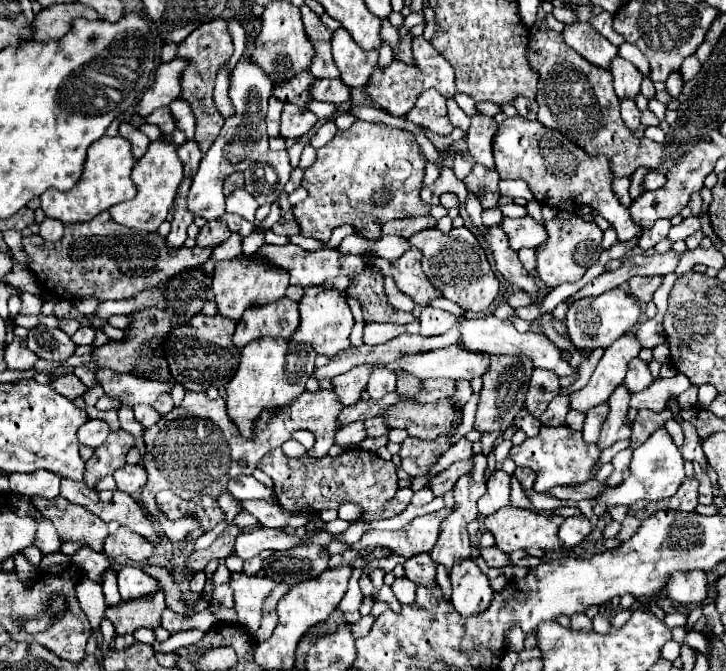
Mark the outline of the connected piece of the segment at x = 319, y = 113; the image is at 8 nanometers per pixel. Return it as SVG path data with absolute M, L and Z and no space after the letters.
M311 100L309 102L309 110L314 112L318 118L330 118L331 115L336 111L335 104L328 104L325 102L319 102Z

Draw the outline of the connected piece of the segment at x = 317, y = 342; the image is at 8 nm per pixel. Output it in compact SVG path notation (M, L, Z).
M310 286L304 290L302 300L298 302L300 308L300 326L292 334L292 342L304 342L310 344L318 354L334 356L340 350L346 350L350 346L350 330L354 326L354 318L348 306L348 294L342 290L326 290L322 286Z

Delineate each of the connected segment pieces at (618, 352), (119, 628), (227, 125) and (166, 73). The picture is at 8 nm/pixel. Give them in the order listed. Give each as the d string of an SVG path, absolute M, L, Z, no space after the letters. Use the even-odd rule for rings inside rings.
M624 334L612 346L608 346L588 386L570 394L572 408L580 412L588 412L592 406L606 402L608 394L618 384L624 382L624 376L628 372L628 362L638 356L640 348L642 346L634 334Z
M158 590L154 596L136 598L136 600L108 606L106 618L114 622L116 634L132 634L140 626L146 626L146 628L158 626L160 614L164 608L166 608L164 592Z
M242 56L232 70L230 76L230 102L234 106L234 114L226 118L218 138L210 146L210 150L202 156L200 168L192 180L188 194L188 208L206 220L216 220L224 214L224 180L240 170L246 170L256 158L268 150L268 132L266 132L266 108L268 98L272 96L272 80L264 74L264 70L252 62L250 56Z
M174 58L170 62L164 62L162 66L158 66L156 70L156 80L150 86L150 90L142 96L140 104L138 104L138 114L140 116L150 116L156 108L168 106L172 100L180 98L182 94L182 72L184 66L188 66L190 62L184 58Z

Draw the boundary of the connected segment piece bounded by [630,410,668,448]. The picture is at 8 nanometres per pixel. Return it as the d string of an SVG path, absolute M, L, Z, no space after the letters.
M640 410L634 424L632 424L632 444L630 448L638 448L646 438L656 432L656 428L662 428L664 422L668 420L668 412L664 414L654 414L652 410Z

